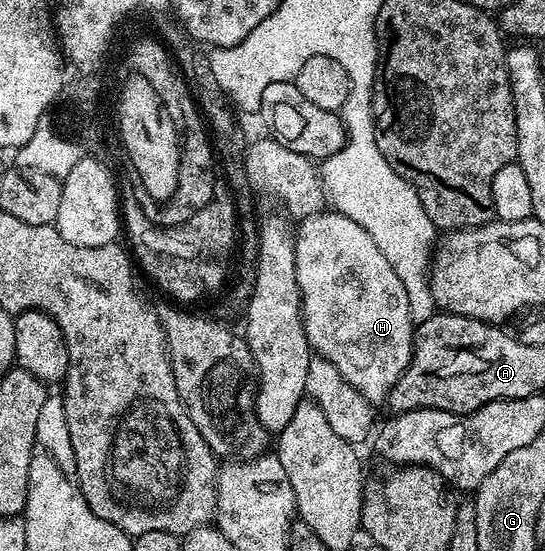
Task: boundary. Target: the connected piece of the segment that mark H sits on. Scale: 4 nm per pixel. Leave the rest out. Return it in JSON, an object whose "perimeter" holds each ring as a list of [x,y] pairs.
{"perimeter":[[[322,212],[300,219],[295,226],[295,276],[301,293],[301,319],[310,351],[339,372],[341,379],[355,387],[367,401],[384,403],[391,388],[403,376],[413,355],[415,323],[407,308],[403,280],[379,252],[379,244],[355,220],[336,212]]]}

